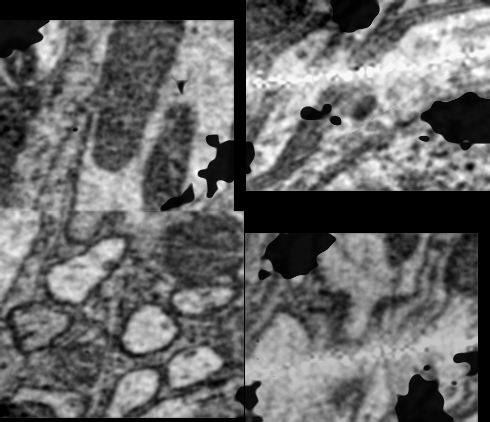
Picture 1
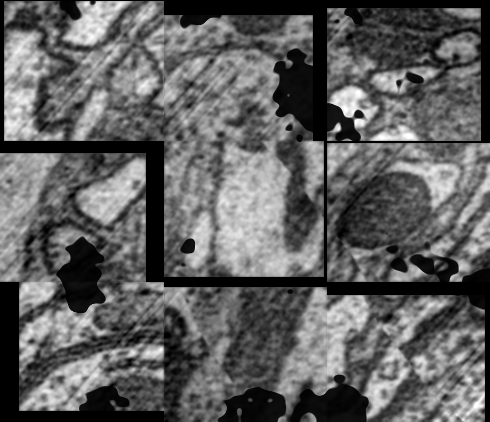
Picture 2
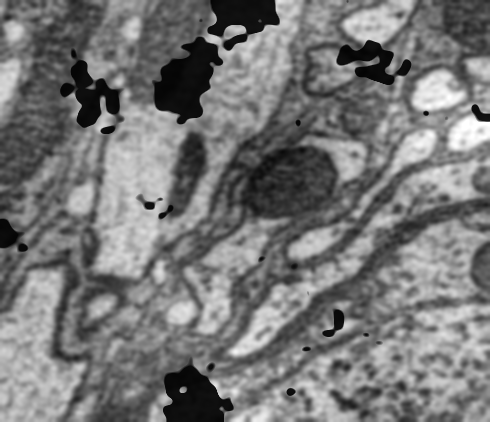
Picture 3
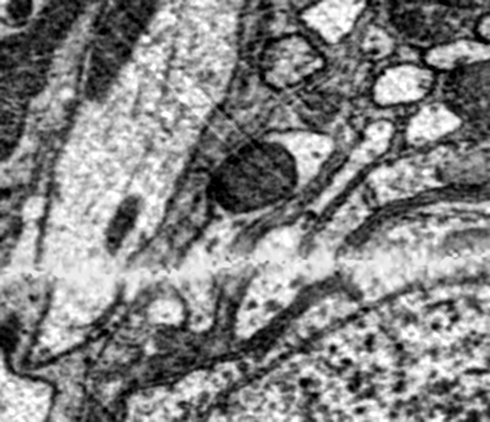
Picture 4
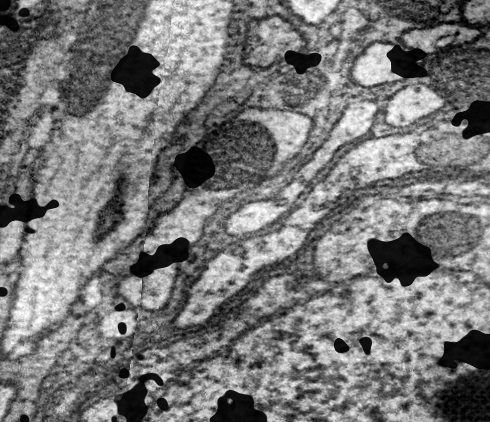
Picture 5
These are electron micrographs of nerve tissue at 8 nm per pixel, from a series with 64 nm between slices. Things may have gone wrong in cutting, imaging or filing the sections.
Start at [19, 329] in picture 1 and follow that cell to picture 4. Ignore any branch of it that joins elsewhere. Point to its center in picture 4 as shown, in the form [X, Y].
[283, 65]

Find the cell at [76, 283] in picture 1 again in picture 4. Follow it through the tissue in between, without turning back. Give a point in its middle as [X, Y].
[335, 16]

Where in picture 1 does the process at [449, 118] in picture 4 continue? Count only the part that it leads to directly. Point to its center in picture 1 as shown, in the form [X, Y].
[190, 367]

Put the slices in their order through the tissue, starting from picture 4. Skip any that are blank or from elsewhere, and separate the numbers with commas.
4, 5, 3, 2, 1

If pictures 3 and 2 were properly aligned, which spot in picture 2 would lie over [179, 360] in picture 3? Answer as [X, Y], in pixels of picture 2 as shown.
[151, 133]

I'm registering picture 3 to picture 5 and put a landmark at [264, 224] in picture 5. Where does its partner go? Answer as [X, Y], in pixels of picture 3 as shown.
[328, 250]

